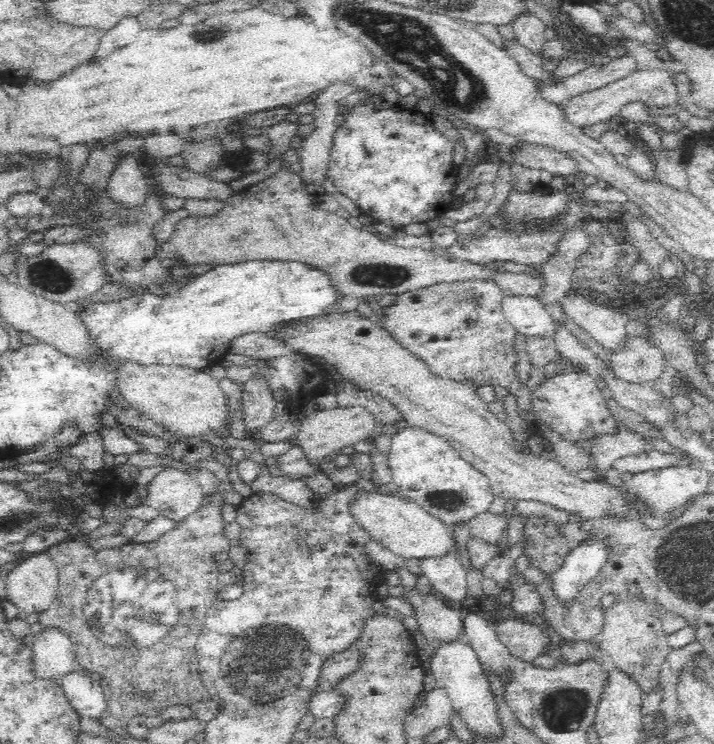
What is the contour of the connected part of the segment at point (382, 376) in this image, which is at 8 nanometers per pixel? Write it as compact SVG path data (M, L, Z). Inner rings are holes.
M352 310L350 312L335 312L330 315L322 315L319 317L308 317L301 319L292 319L290 321L281 322L277 327L274 327L270 332L268 332L275 340L280 341L284 346L291 348L293 352L302 353L310 356L320 356L320 358L324 358L328 365L332 365L334 368L338 368L340 370L340 374L344 374L344 378L350 378L350 380L356 383L356 386L360 390L371 391L376 395L380 395L385 399L388 399L396 408L404 415L404 420L408 422L410 427L418 427L432 434L438 435L440 438L446 439L451 446L461 454L461 458L466 462L469 462L476 470L480 470L482 474L485 474L488 477L489 483L491 484L491 489L496 497L503 497L504 499L516 499L516 500L535 500L536 502L543 502L548 505L556 506L560 510L564 510L564 512L568 512L568 514L576 514L576 516L580 516L582 520L592 520L592 518L596 518L596 520L600 518L606 518L606 516L611 516L612 518L621 518L623 521L627 519L636 518L640 521L650 524L661 523L661 517L657 516L660 511L651 507L646 501L642 501L642 497L638 495L638 493L634 493L634 491L628 491L628 487L623 486L619 488L618 486L612 486L610 482L600 481L598 479L594 479L590 482L588 480L581 480L577 473L573 473L569 471L558 459L552 458L552 456L545 456L544 454L535 454L534 452L528 452L528 450L524 450L524 446L522 443L514 438L514 434L512 434L512 430L506 424L506 421L503 422L501 419L498 419L489 409L488 403L482 401L480 396L478 395L478 385L472 381L457 381L450 379L443 379L437 377L428 364L422 361L416 353L412 352L410 349L404 347L402 343L400 343L400 339L396 338L396 335L392 335L390 331L386 331L386 327L382 327L380 323L374 322L374 320L370 320L370 318L364 318L362 314L356 310Z

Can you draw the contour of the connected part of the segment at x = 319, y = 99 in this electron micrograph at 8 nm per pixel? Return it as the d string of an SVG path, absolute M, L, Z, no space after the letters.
M332 84L329 88L326 88L324 92L320 92L314 99L315 111L313 112L315 125L314 131L312 131L306 138L302 140L299 151L299 164L301 166L300 176L305 185L307 184L321 184L325 180L328 174L328 163L330 149L334 140L336 126L336 118L338 118L339 105L338 101L345 96L350 96L357 90L346 84Z

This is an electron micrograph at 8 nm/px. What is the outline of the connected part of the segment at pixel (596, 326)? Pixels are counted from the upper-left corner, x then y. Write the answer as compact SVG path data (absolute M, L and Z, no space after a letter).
M580 290L566 296L559 306L571 321L590 333L601 350L612 353L626 345L628 317L594 305Z

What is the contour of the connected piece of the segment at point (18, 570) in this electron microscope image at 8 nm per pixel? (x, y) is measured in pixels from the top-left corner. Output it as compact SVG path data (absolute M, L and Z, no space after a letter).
M45 553L25 556L22 562L6 574L5 599L24 614L42 614L55 605L60 588L60 575L55 562Z

